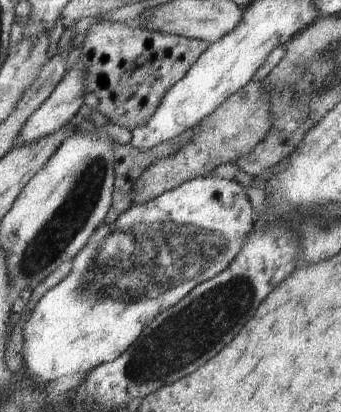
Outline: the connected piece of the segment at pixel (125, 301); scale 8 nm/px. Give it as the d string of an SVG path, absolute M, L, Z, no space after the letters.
M199 177L183 182L179 186L164 192L161 196L149 200L145 204L132 204L127 210L124 210L115 222L111 224L99 225L97 232L89 237L87 244L74 256L71 264L69 275L49 292L45 293L42 298L35 304L33 312L29 314L27 322L23 324L21 336L23 336L22 362L25 362L25 372L31 376L35 384L45 382L49 384L51 380L57 380L61 376L73 376L77 372L89 372L97 368L100 364L111 362L119 358L131 344L141 336L144 326L151 324L156 316L165 312L167 308L173 308L183 297L187 296L195 286L217 276L229 264L239 256L241 248L247 244L247 236L251 236L251 230L255 228L256 214L251 206L245 187L239 183L225 178Z

